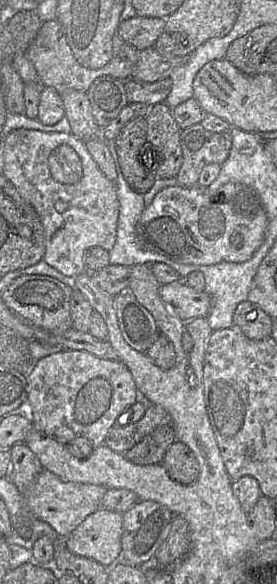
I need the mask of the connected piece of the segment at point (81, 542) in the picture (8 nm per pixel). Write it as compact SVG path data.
M99 507L66 537L66 548L110 568L121 560L122 527L123 514Z

